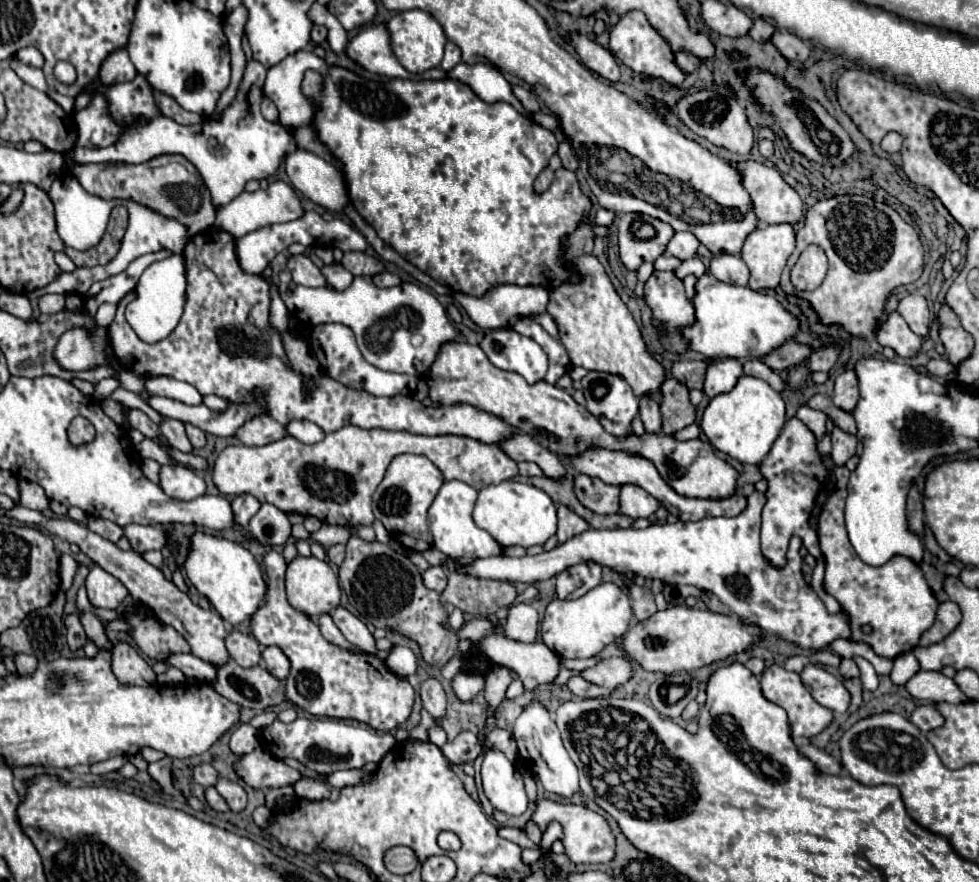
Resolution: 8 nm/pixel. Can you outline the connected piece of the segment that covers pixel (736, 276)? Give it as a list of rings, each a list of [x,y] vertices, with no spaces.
[[[716,255],[710,263],[710,273],[730,285],[748,285],[750,271],[738,255]]]

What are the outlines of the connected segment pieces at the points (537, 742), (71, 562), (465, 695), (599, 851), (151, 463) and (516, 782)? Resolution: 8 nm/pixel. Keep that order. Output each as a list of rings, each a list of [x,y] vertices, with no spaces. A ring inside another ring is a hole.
[[[532,699],[524,707],[520,717],[516,719],[514,739],[518,743],[518,755],[524,759],[524,765],[528,767],[528,771],[534,777],[538,777],[542,781],[546,791],[556,793],[556,795],[566,797],[566,799],[572,797],[574,793],[578,793],[578,789],[580,789],[578,787],[578,769],[562,745],[560,731],[556,727],[556,723],[552,721],[548,709],[538,699]]]
[[[60,555],[60,567],[58,567],[58,571],[60,571],[60,589],[62,591],[70,589],[72,579],[74,579],[78,567],[80,567],[80,563],[72,555]]]
[[[458,673],[456,675],[456,697],[464,703],[472,701],[480,691],[484,689],[484,677],[482,675],[468,675],[468,673]]]
[[[542,799],[538,803],[538,809],[532,815],[532,821],[536,821],[540,825],[540,829],[544,829],[550,821],[560,823],[564,833],[562,843],[564,849],[566,849],[566,855],[570,857],[572,863],[598,865],[598,863],[610,863],[616,857],[616,839],[612,835],[608,821],[600,813],[596,813],[596,811],[584,807],[584,805]]]
[[[144,459],[141,466],[142,473],[152,481],[158,483],[160,481],[160,464],[152,459]]]
[[[486,751],[480,775],[484,795],[490,799],[494,809],[506,815],[522,815],[526,811],[528,797],[524,791],[522,775],[502,751]]]

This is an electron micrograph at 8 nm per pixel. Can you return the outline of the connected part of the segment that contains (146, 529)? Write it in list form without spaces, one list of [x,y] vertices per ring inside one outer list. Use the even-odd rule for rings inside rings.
[[[130,525],[130,545],[138,555],[150,549],[162,549],[166,545],[166,535],[161,525]],[[144,545],[144,547],[142,547]]]

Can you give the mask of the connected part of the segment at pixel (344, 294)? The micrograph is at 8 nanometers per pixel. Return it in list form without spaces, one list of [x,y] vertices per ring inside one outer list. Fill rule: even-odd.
[[[282,271],[280,273],[280,297],[286,303],[290,315],[294,315],[296,319],[308,323],[308,325],[320,325],[320,323],[344,323],[348,325],[358,341],[358,347],[364,355],[364,359],[382,369],[382,371],[394,371],[394,373],[406,373],[406,375],[414,375],[414,377],[426,377],[430,365],[436,361],[438,351],[444,343],[456,341],[458,339],[458,329],[452,325],[452,321],[446,315],[446,309],[440,305],[440,301],[424,291],[422,287],[414,285],[414,283],[402,283],[398,287],[390,287],[390,289],[380,289],[372,283],[372,277],[354,277],[352,285],[346,291],[334,291],[330,287],[304,287],[304,285],[296,285],[292,281],[290,271]],[[418,333],[422,337],[422,343],[418,347],[412,345],[412,335]]]

